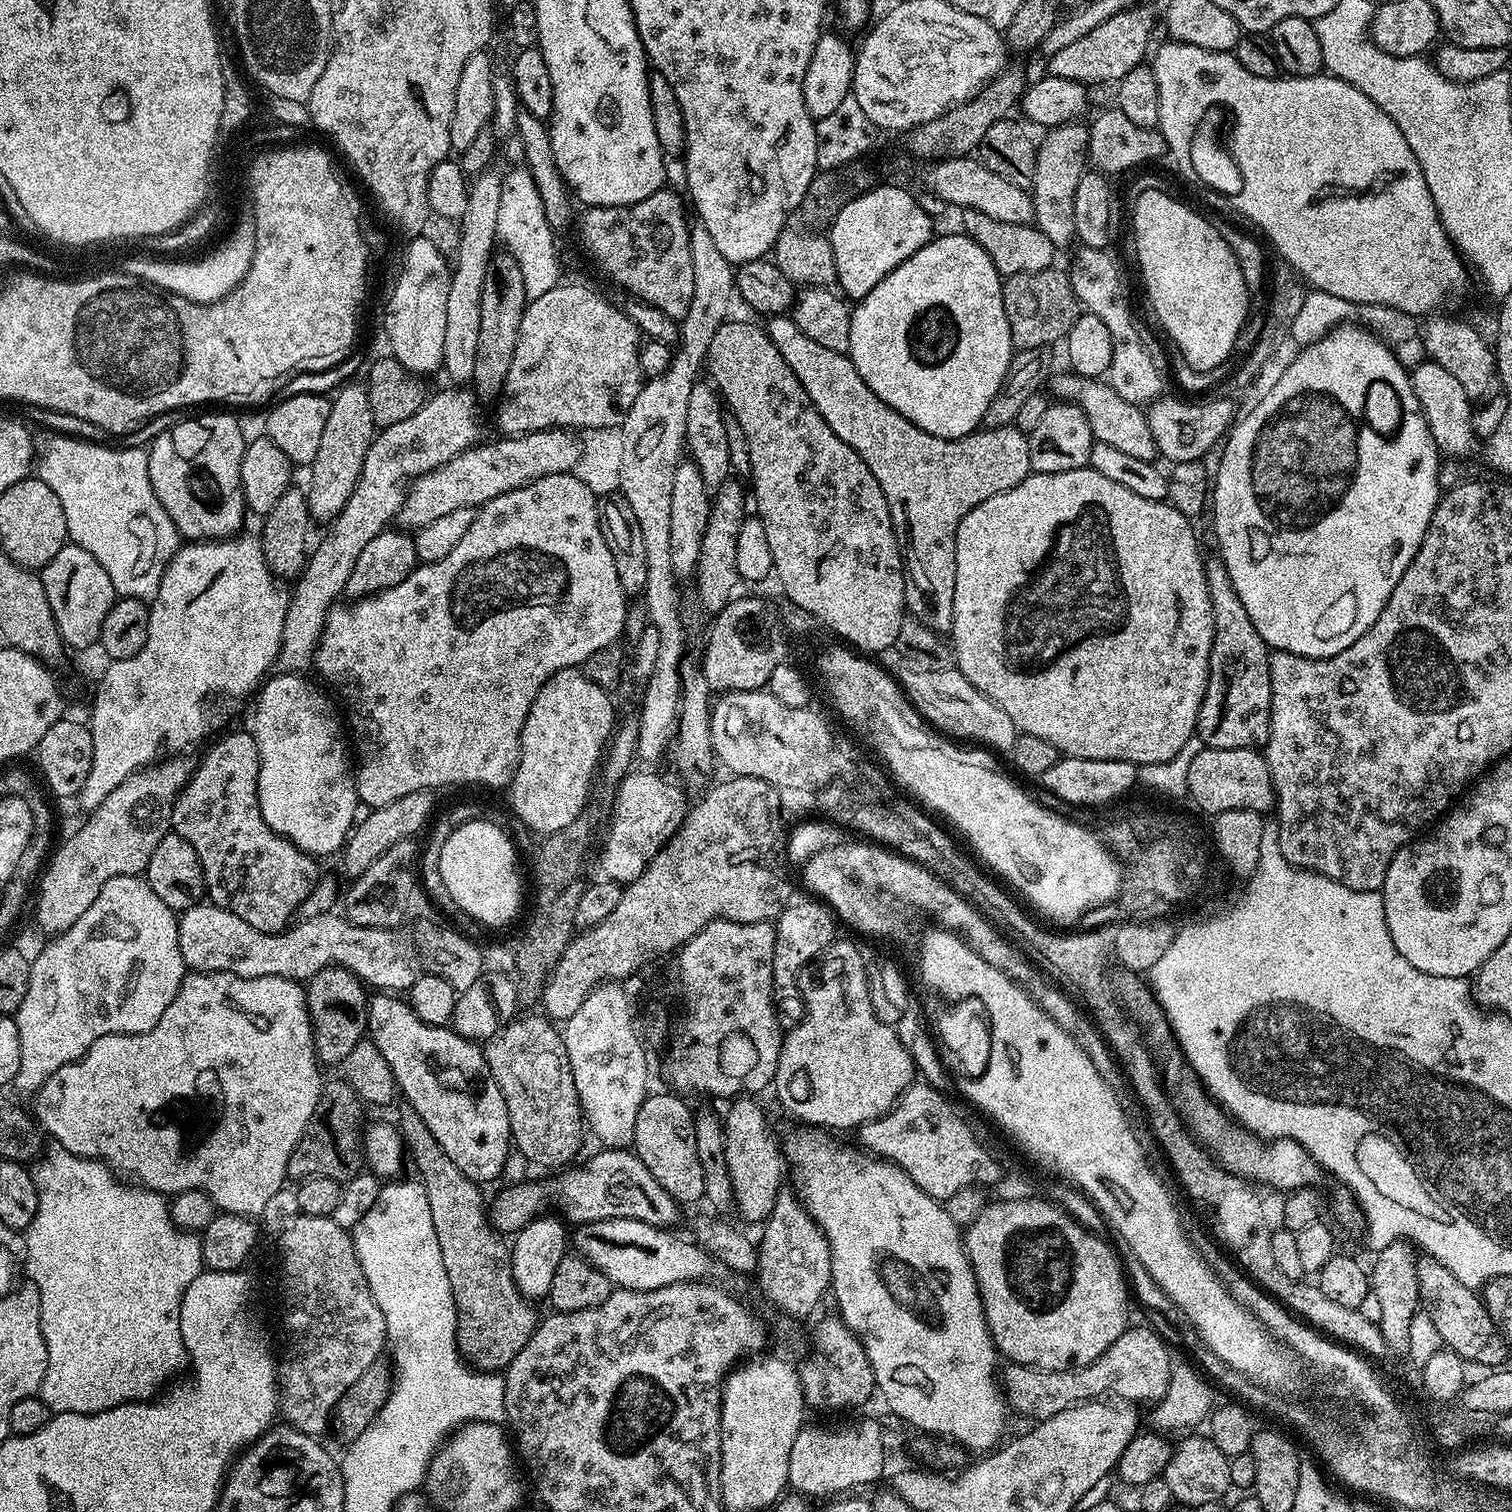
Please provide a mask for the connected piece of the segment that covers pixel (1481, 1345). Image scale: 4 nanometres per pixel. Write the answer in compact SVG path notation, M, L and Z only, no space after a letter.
M1424 1254L1417 1259L1417 1282L1420 1285L1420 1301L1426 1320L1432 1324L1439 1336L1439 1343L1448 1350L1457 1353L1464 1362L1473 1360L1476 1364L1485 1364L1485 1369L1492 1370L1508 1356L1509 1341L1496 1328L1490 1318L1483 1299L1473 1289L1467 1288L1442 1262L1433 1260Z

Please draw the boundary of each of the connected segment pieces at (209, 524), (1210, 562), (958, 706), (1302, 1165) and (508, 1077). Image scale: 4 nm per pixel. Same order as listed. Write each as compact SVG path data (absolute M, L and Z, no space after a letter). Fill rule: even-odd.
M200 416L197 420L184 420L181 424L176 424L173 428L168 428L165 432L160 432L152 440L152 448L147 449L148 453L148 474L150 476L150 486L154 488L154 494L158 502L170 514L177 532L188 542L203 542L205 540L227 540L239 533L246 517L246 505L244 503L244 491L242 490L242 458L246 447L244 432L240 429L240 424L232 416Z
M1209 555L1204 562L1206 574L1206 590L1210 590L1210 606L1214 614L1214 638L1208 663L1208 681L1206 694L1202 698L1202 706L1196 723L1196 735L1200 736L1205 746L1210 748L1255 748L1263 749L1270 734L1270 714L1272 713L1272 691L1270 690L1270 666L1268 643L1258 634L1254 622L1250 622L1250 614L1246 614L1246 606L1242 606L1242 598L1238 598L1238 590L1234 590L1234 582L1230 582L1230 570L1226 570L1224 561L1219 555Z
M949 666L933 672L908 670L902 677L902 687L907 697L933 729L949 736L961 736L964 740L977 740L988 748L997 748L1004 754L1011 753L1018 730L1010 722L1010 714L1002 710L986 694L982 694L960 673L959 668Z
M1173 1050L1165 1058L1164 1064L1162 1060L1162 1079L1192 1135L1211 1153L1221 1168L1257 1185L1269 1184L1272 1188L1281 1188L1281 1193L1284 1194L1315 1185L1317 1183L1315 1180L1322 1176L1320 1165L1298 1142L1287 1138L1261 1140L1247 1128L1233 1122L1228 1113L1216 1103L1204 1085L1197 1080L1196 1073L1188 1067L1179 1051Z
M521 1015L509 1024L503 1025L500 1031L486 1041L482 1055L488 1063L492 1077L502 1090L515 1151L517 1148L530 1163L541 1164L544 1168L560 1170L571 1165L575 1161L572 1159L580 1152L580 1139L586 1136L586 1125L580 1110L580 1099L574 1086L574 1074L570 1070L570 1058L566 1054L561 1029L543 1015Z

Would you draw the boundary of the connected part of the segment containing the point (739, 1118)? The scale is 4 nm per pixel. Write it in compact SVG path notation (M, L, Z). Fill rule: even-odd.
M744 1094L733 1099L728 1113L722 1116L724 1129L724 1153L726 1170L730 1172L732 1183L732 1202L735 1211L740 1211L744 1220L763 1222L774 1210L774 1202L779 1198L782 1185L786 1180L786 1156L776 1146L776 1140L768 1129L768 1120L764 1117L764 1108L759 1099Z

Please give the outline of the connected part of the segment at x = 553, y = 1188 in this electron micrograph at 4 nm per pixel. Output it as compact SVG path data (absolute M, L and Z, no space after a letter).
M604 1148L599 1151L581 1168L569 1167L553 1175L556 1177L545 1184L516 1184L513 1188L502 1189L490 1200L492 1227L501 1234L515 1234L535 1220L538 1214L547 1213L548 1203L564 1208L563 1219L568 1222L573 1220L576 1226L614 1218L630 1218L655 1228L671 1229L676 1226L672 1224L680 1220L681 1205L673 1196L666 1194L662 1186L658 1186L654 1174L646 1170L646 1164L636 1156L635 1151L628 1148Z

